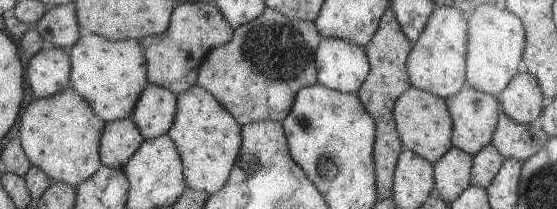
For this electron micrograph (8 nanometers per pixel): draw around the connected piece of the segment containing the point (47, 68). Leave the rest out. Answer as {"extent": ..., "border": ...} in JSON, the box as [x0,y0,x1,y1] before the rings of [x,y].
{"extent":[26,45,72,97],"border":[[[48,45],[31,58],[26,70],[35,97],[52,97],[72,86],[70,50]]]}

